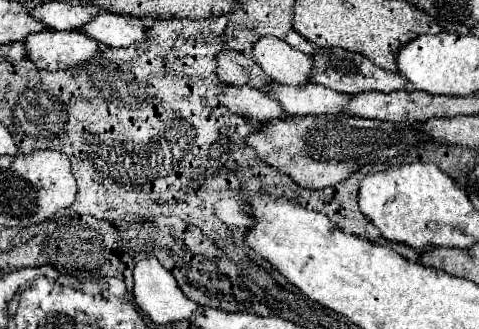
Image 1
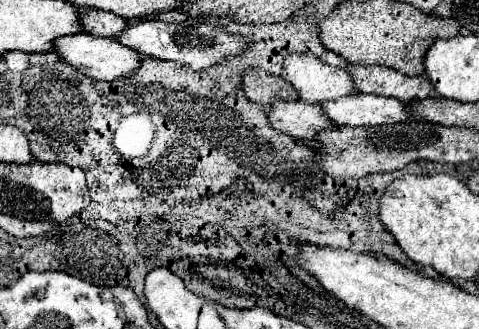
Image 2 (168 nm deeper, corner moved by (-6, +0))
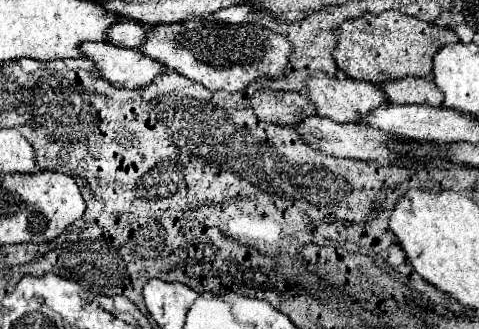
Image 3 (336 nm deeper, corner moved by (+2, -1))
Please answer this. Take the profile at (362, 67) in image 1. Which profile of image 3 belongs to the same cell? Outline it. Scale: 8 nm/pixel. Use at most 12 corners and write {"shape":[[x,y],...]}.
{"shape":[[404,77],[380,85],[396,105],[442,107],[432,77]]}

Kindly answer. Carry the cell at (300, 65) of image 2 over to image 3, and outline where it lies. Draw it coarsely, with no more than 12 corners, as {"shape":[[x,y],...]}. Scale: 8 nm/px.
{"shape":[[308,79],[308,95],[320,117],[358,123],[390,103],[378,85]]}

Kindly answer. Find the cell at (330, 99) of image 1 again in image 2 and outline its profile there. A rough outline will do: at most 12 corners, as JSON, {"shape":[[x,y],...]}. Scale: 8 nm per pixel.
{"shape":[[374,94],[320,104],[334,124],[374,126],[410,120],[408,106]]}

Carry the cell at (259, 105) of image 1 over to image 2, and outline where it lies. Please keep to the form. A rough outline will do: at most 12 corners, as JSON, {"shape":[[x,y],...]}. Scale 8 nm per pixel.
{"shape":[[278,100],[266,108],[276,130],[298,140],[334,126],[320,106]]}

